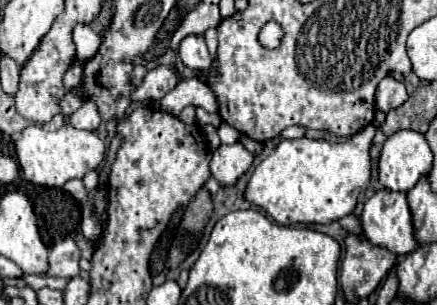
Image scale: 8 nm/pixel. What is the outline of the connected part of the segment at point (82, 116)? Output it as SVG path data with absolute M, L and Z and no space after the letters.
M90 100L84 102L72 116L70 116L70 124L78 130L96 130L100 126L100 114L96 112L96 104L92 104Z

